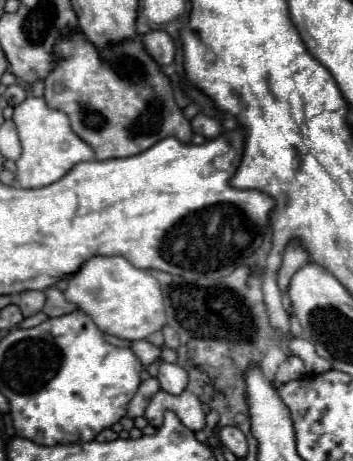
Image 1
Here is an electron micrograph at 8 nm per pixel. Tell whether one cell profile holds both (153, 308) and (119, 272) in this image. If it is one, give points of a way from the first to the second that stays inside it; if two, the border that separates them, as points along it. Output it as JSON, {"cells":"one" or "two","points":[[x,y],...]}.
{"cells":"one","points":[[151,306],[143,280]]}

